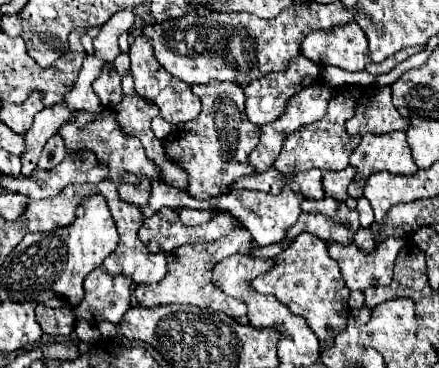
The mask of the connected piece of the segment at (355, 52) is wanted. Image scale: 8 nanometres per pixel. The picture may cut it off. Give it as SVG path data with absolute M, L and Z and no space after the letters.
M356 23L308 33L300 51L316 65L334 65L344 71L362 71L370 63L366 35Z

